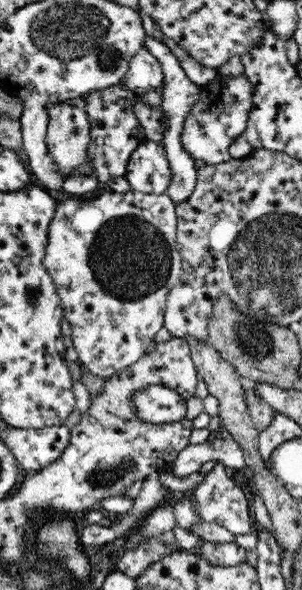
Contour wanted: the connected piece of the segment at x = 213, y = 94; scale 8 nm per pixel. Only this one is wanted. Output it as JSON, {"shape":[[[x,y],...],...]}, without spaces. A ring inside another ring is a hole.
{"shape":[[[218,73],[218,78],[213,83],[205,84],[204,86],[198,86],[198,88],[200,88],[200,92],[198,93],[202,94],[202,96],[199,98],[199,102],[194,106],[194,109],[190,111],[190,116],[186,118],[186,122],[184,122],[184,126],[182,128],[181,143],[182,143],[183,149],[192,158],[203,160],[208,165],[224,164],[224,162],[228,162],[228,160],[232,158],[232,155],[230,155],[229,153],[229,148],[233,140],[237,137],[238,133],[245,132],[246,123],[249,117],[250,106],[252,106],[253,86],[248,82],[248,79],[245,77],[244,74],[242,74],[242,76],[238,76],[238,78],[221,78],[221,76],[219,76],[219,73]]]}

